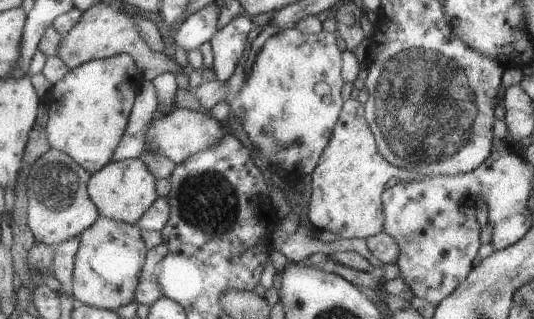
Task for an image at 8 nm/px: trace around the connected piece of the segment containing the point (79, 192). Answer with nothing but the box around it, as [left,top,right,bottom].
[28,148,99,247]

